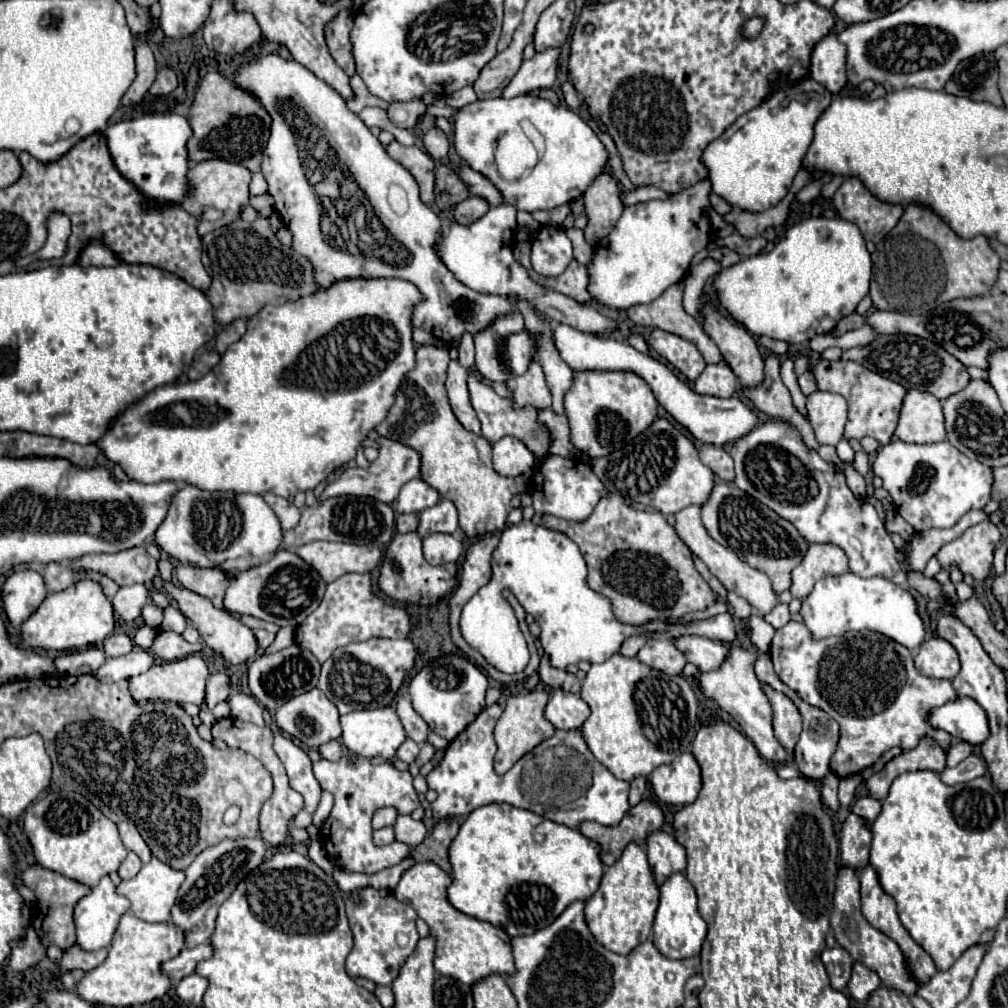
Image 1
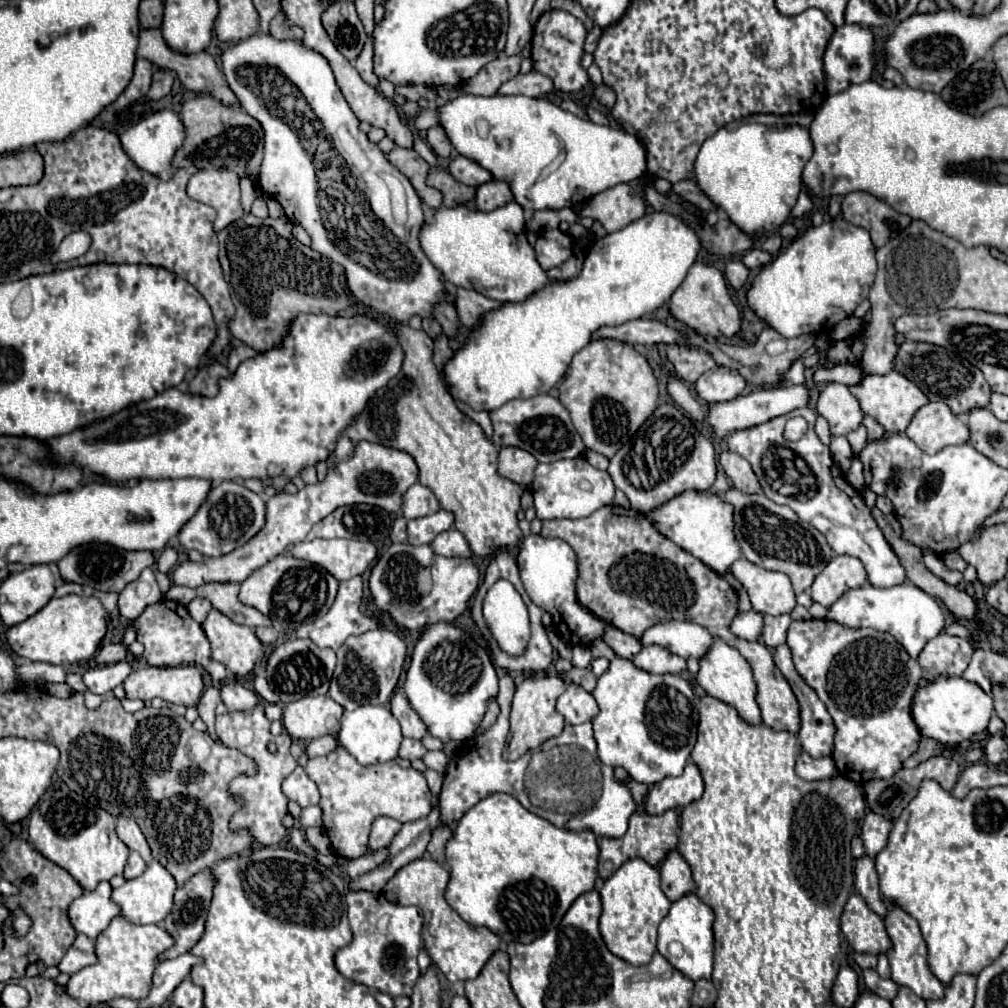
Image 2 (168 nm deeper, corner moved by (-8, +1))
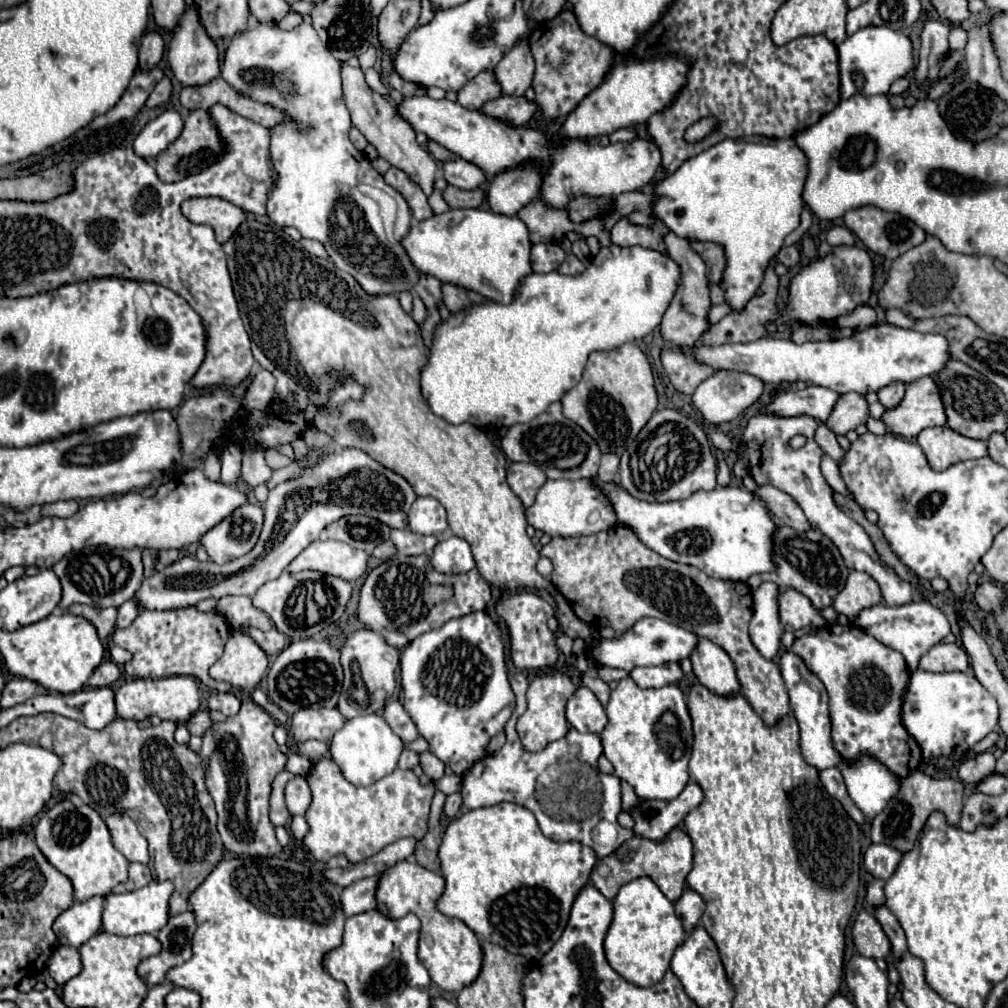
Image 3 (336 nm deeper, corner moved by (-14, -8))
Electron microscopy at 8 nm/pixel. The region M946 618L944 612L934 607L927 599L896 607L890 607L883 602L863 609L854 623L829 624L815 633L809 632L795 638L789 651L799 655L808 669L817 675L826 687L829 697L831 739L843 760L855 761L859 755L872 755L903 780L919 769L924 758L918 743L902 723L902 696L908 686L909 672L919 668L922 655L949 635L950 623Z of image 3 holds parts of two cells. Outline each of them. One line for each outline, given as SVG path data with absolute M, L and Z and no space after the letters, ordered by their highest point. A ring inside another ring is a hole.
M926 599L896 607L890 607L885 602L879 603L874 607L863 609L854 623L865 633L872 634L872 637L878 639L883 645L900 652L906 661L909 672L911 672L919 668L919 661L922 655L949 635L951 631L950 623L946 618L942 610L934 607Z
M851 622L829 624L815 633L796 637L789 651L799 655L826 687L831 739L843 760L855 761L859 755L872 755L903 780L919 769L924 760L922 751L906 731L901 717L902 696L910 674L900 652L883 645Z

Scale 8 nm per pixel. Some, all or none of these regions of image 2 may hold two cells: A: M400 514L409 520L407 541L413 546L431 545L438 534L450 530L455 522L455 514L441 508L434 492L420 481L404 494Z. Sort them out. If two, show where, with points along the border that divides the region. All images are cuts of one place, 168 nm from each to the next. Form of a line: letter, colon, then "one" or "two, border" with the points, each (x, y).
A: two, border (440, 508), (427, 515), (413, 517), (409, 520)

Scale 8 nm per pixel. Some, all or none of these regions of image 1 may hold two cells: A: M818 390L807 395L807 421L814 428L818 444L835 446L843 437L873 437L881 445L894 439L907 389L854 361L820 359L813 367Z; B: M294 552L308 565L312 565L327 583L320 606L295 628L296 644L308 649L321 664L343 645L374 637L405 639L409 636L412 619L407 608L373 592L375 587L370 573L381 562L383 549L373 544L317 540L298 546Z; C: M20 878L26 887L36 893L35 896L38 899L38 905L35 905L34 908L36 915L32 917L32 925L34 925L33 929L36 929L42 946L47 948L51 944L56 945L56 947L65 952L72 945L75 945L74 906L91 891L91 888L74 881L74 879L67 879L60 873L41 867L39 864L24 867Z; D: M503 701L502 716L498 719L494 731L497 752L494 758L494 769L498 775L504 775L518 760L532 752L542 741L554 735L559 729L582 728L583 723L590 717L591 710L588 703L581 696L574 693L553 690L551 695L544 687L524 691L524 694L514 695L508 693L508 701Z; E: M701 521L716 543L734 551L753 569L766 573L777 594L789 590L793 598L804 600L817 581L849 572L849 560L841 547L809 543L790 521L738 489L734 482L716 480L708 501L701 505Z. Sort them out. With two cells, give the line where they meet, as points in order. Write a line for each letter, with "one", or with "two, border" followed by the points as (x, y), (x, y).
A: two, border (818, 390), (838, 393), (846, 401), (848, 412), (844, 425), (844, 436)
B: two, border (369, 574), (367, 572), (347, 572), (327, 583)
C: one
D: two, border (549, 696), (544, 707), (544, 716), (556, 730)
E: two, border (810, 543), (801, 562), (790, 573), (789, 590)

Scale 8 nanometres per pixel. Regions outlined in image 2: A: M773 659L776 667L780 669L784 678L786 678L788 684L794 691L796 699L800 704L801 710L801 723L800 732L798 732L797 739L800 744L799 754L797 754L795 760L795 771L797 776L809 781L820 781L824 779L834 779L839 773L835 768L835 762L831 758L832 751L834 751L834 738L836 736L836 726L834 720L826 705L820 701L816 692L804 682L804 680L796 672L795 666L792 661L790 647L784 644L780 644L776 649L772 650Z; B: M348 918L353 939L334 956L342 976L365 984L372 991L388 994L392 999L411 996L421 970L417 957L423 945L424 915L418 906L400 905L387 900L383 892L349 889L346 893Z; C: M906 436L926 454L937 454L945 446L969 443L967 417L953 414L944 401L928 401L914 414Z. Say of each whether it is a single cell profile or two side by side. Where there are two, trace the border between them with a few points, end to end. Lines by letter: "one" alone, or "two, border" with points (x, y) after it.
A: two, border (800, 748), (815, 758), (830, 757)
B: one
C: one

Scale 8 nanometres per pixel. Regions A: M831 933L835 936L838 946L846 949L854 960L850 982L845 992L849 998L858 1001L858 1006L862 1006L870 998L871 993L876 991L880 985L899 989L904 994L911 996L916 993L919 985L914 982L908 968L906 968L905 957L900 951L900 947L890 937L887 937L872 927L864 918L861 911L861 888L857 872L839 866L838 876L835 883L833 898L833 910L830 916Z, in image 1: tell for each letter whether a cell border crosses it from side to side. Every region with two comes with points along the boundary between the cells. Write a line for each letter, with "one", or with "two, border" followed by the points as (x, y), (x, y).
A: two, border (855, 962), (859, 961), (871, 968), (877, 974), (881, 984)

